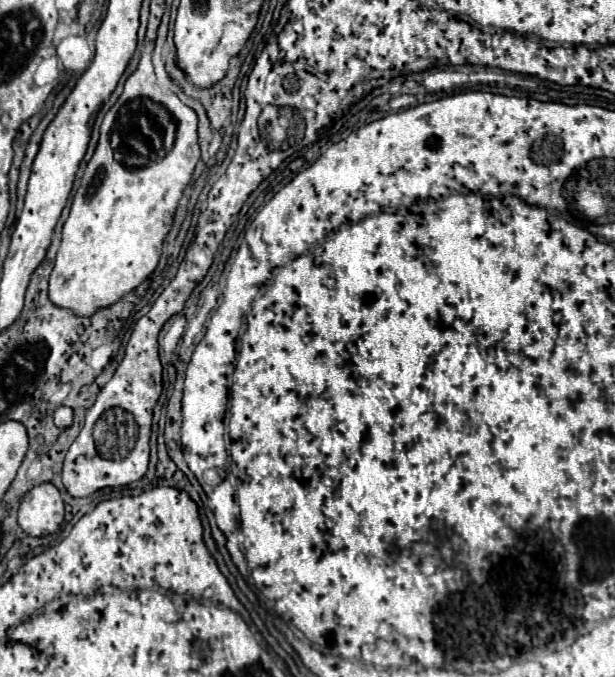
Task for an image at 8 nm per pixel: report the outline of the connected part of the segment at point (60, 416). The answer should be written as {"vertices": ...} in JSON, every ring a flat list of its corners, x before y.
{"vertices":[[58,407,56,413,54,413,54,423,56,423,56,427,60,427,60,429,70,427,70,425,72,425,72,419,74,419,74,413,72,413,70,407]]}

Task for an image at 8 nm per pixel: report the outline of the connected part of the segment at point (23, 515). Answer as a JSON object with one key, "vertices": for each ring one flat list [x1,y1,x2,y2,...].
{"vertices":[[52,483,32,487,18,509,18,523,32,537,52,535,64,521,64,501]]}

